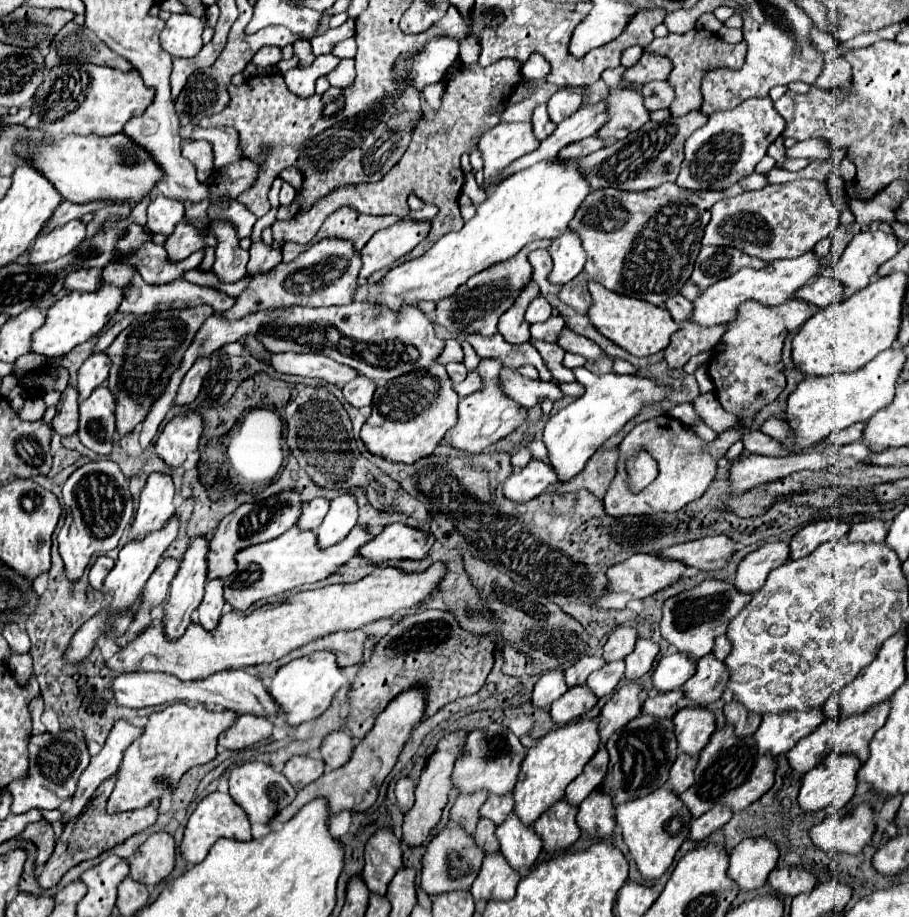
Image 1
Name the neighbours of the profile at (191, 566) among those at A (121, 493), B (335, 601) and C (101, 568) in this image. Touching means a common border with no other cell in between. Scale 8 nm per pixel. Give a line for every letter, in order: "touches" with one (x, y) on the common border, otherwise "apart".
A: apart
B: touches (176, 637)
C: apart

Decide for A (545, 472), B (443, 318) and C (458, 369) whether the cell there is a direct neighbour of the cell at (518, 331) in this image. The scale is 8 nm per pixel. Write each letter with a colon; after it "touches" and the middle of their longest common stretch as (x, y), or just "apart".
A: apart
B: touches (511, 304)
C: apart

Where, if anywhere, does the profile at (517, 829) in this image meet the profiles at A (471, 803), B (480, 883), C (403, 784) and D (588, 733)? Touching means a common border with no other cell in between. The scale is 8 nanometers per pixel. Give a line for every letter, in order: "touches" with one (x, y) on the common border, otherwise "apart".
A: apart
B: touches (507, 863)
C: apart
D: touches (521, 821)

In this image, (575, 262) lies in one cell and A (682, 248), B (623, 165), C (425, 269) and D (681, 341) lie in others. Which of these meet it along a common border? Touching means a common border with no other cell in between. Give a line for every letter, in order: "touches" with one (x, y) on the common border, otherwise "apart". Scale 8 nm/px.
A: touches (585, 253)
B: apart
C: touches (560, 235)
D: apart

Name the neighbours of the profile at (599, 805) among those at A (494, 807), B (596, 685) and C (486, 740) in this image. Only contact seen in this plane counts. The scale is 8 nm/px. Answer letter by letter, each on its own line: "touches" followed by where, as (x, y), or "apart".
A: apart
B: apart
C: apart

